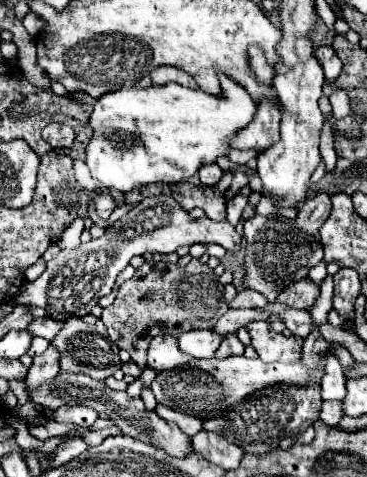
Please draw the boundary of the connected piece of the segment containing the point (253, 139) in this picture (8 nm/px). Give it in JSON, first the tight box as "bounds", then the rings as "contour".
{"bounds":[231,101,281,151],"contour":[[[261,101],[257,109],[257,117],[249,123],[247,129],[241,129],[237,137],[231,141],[235,149],[259,149],[265,151],[267,147],[279,141],[279,121],[281,109],[273,101]]]}

